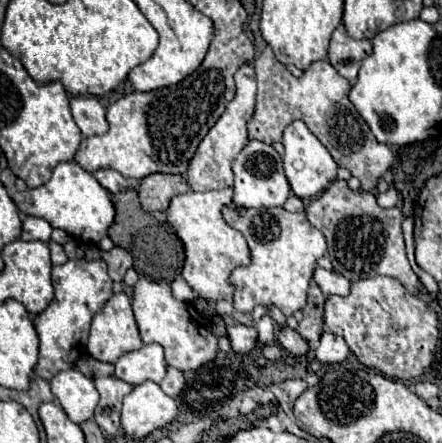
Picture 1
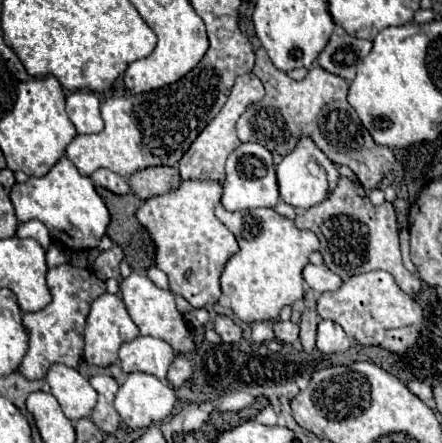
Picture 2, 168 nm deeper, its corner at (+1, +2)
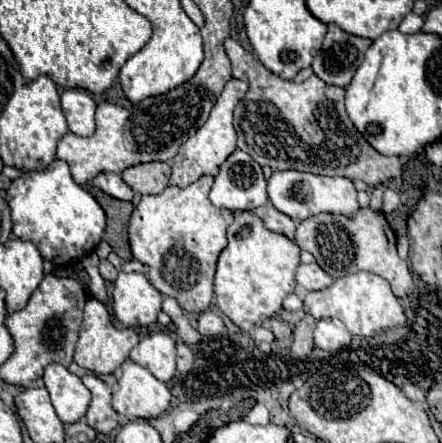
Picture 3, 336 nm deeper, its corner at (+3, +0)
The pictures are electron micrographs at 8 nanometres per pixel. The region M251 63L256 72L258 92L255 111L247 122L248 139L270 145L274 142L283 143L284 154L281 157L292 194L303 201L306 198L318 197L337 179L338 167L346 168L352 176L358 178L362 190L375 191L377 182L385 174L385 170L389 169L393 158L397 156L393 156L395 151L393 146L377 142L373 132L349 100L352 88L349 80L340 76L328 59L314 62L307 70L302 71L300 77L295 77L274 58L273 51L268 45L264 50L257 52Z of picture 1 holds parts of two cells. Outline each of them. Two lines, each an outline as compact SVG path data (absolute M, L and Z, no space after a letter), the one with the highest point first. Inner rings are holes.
M266 45L264 50L257 52L254 61L251 62L256 72L256 81L258 92L256 95L256 105L253 115L247 122L248 139L270 144L274 142L282 143L282 135L285 127L292 124L294 120L301 120L305 123L309 131L317 136L321 144L329 151L332 158L335 159L337 167L346 168L352 176L361 181L361 189L365 191L375 191L377 182L389 169L389 164L393 162L393 146L377 142L373 132L369 129L365 120L355 109L355 106L349 100L349 93L352 88L349 80L340 76L339 72L331 66L328 59L314 62L307 70L302 71L300 77L295 77L288 69L274 58L270 46Z
M294 120L292 124L285 127L282 135L284 154L281 155L285 176L294 196L301 200L314 199L320 193L329 188L338 177L338 167L335 159L329 151L321 144L315 134L301 120Z

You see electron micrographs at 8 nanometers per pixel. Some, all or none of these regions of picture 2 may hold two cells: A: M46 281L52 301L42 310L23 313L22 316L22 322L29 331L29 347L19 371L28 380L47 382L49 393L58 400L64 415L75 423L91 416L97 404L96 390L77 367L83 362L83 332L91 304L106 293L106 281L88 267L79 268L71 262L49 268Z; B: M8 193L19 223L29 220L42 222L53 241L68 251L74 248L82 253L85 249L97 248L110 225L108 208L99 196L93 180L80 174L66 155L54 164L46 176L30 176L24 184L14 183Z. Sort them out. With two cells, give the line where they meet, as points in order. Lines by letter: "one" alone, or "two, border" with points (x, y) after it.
A: two, border (76, 369), (62, 363), (54, 363), (45, 373), (44, 380)
B: one

